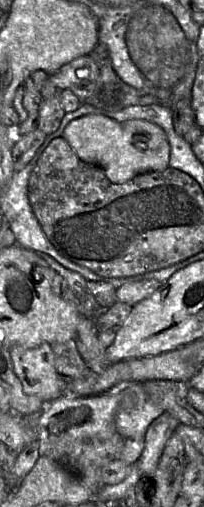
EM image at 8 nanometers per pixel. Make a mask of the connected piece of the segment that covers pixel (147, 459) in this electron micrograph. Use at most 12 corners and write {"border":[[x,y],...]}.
{"border":[[165,412],[148,428],[143,453],[133,464],[141,475],[156,469],[179,424]]}

